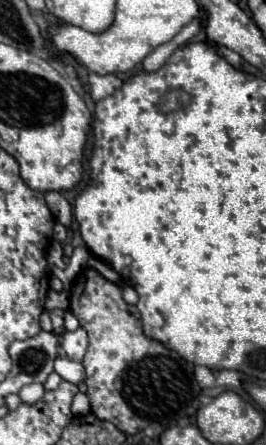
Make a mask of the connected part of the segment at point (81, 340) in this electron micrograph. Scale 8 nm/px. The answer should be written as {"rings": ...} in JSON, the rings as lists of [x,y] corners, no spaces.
{"rings":[[[78,327],[76,331],[68,331],[62,337],[62,349],[66,351],[68,359],[74,361],[82,361],[86,349],[88,349],[88,335],[84,331],[84,327]]]}

